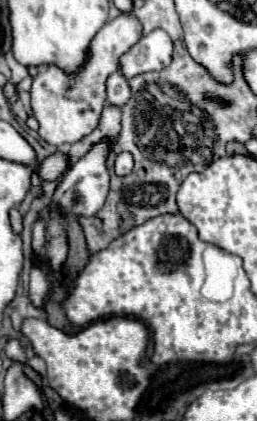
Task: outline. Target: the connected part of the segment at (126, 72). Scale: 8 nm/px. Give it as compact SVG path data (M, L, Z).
M154 29L148 35L142 35L136 45L132 45L120 59L118 69L126 79L132 79L140 73L162 71L172 61L172 39L166 31Z

